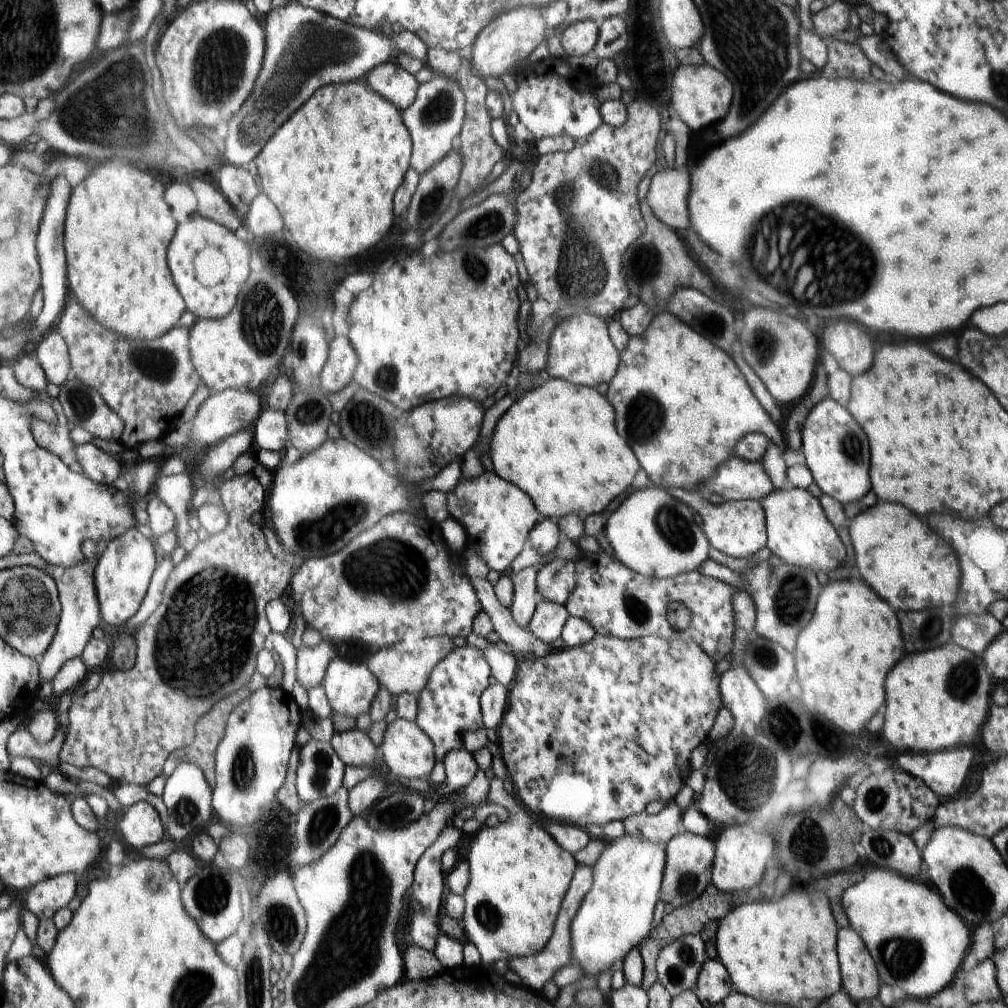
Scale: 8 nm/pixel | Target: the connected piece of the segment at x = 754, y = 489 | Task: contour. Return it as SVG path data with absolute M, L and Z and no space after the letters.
M735 455L720 464L715 476L706 480L698 492L721 496L725 500L763 500L775 486L760 463L744 461Z

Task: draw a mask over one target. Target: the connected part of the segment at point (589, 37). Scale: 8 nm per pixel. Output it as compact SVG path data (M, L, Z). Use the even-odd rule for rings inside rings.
M594 20L570 23L559 37L566 56L586 56L598 46L599 25Z

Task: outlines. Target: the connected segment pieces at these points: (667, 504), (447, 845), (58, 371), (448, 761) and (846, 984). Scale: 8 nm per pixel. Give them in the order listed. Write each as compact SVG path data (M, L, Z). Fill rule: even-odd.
M651 486L629 494L610 511L603 532L608 539L608 544L614 550L615 556L623 564L626 564L633 572L658 579L668 579L686 572L698 571L698 566L708 558L708 546L711 546L706 540L707 536L704 536L705 533L694 522L690 508L684 502L671 496L662 487Z
M448 824L447 828L444 828L444 830L440 832L440 836L436 838L432 847L429 847L427 852L424 852L422 858L418 860L418 864L415 868L415 884L412 884L412 894L418 904L420 904L420 910L416 910L410 917L410 935L416 946L427 952L434 952L436 940L438 940L438 936L442 934L442 930L440 930L440 926L438 926L438 918L440 918L442 914L444 896L447 893L447 874L442 871L441 856L446 850L454 849L461 838L462 831Z
M57 328L33 350L44 366L50 384L58 387L66 385L73 373L73 361L68 342L64 334Z
M466 747L449 753L443 760L446 769L446 786L451 793L461 792L476 776L479 767Z
M852 926L840 929L840 965L843 988L852 1000L873 1000L878 996L880 980L866 942Z

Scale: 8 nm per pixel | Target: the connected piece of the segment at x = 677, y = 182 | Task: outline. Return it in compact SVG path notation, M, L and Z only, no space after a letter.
M686 165L682 166L682 170L667 168L657 171L652 178L646 202L664 225L683 232L691 227L691 186L690 170Z

